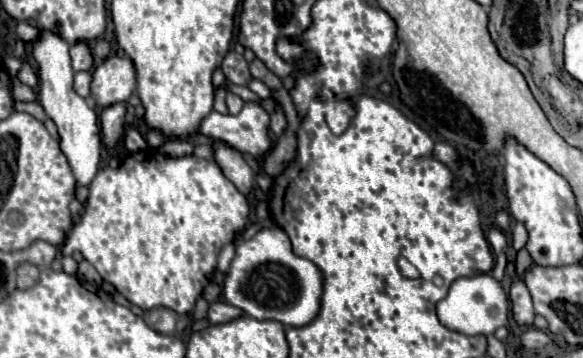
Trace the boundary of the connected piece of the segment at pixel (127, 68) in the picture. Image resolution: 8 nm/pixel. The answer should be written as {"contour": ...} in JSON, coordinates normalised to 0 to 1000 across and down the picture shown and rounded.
{"contour":[[[185,159],[158,204],[154,271],[168,299],[189,299],[220,282],[233,243],[230,182],[220,159]]]}

